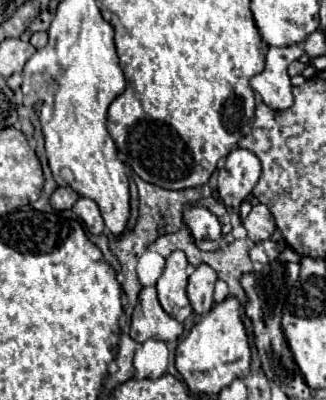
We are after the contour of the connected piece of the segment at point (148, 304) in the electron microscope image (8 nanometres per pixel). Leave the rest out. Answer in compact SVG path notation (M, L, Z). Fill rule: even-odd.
M144 287L132 313L130 337L138 343L144 343L146 339L174 341L178 339L182 329L184 329L182 323L178 323L160 307L156 287Z

